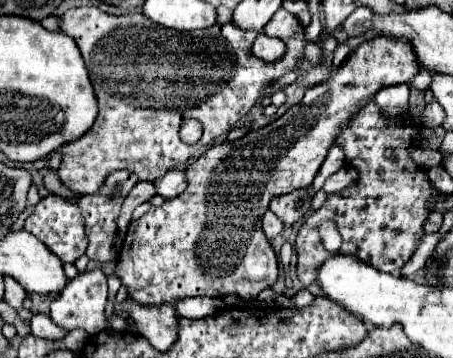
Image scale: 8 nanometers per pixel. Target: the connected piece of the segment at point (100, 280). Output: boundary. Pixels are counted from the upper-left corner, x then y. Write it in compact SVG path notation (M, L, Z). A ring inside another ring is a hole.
M100 269L94 271L86 271L80 273L76 279L72 279L66 289L50 303L50 319L62 327L64 331L72 331L72 329L84 329L90 335L100 333L102 329L106 329L106 315L104 315L104 307L106 307L106 299L108 299L108 285L106 285L106 275Z

